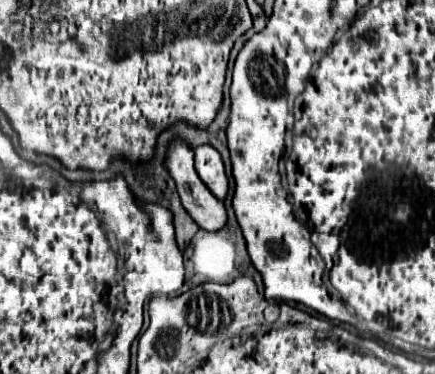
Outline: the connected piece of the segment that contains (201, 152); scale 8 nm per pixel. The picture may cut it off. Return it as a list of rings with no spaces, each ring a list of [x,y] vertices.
[[[200,145],[194,149],[194,153],[196,153],[196,171],[200,179],[222,201],[228,193],[228,179],[224,173],[220,153],[212,145]]]

